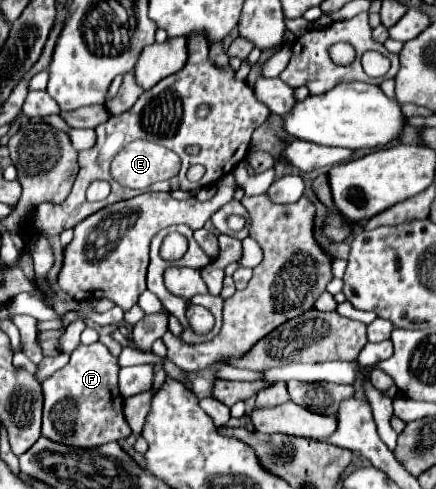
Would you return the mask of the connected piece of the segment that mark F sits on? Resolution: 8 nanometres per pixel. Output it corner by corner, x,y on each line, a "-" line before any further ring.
95,342
77,346
69,364
43,382
45,402
41,434
53,442
75,448
95,448
107,442
125,440
131,428
123,416
123,396
117,390
119,370
117,356
113,356
105,344

